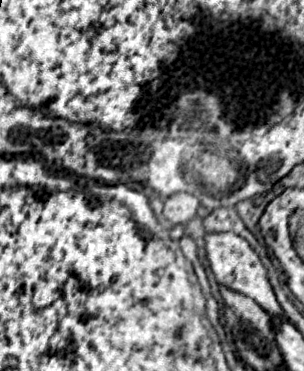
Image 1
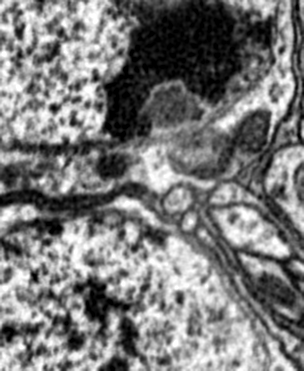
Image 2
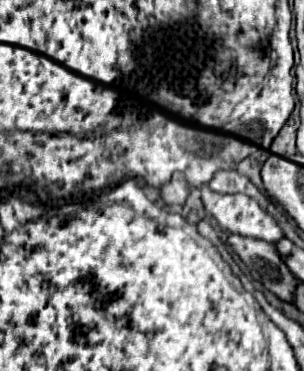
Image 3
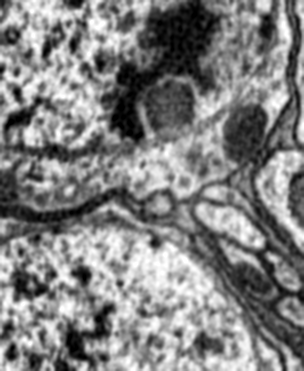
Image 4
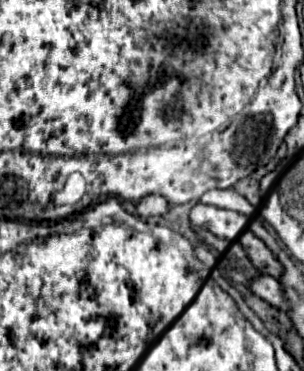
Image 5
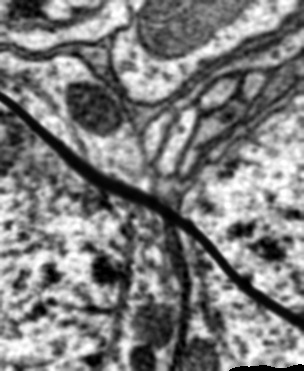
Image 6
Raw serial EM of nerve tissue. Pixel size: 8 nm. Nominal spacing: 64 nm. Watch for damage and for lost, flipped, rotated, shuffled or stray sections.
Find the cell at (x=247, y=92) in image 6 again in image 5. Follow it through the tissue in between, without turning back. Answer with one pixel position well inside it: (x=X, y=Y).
(x=266, y=287)

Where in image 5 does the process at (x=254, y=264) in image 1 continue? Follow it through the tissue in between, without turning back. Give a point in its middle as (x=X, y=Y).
(x=228, y=225)

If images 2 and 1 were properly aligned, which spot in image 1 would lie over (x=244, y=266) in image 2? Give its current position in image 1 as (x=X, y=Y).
(x=216, y=293)

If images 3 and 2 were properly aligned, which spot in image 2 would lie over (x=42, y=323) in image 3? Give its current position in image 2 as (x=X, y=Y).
(x=38, y=332)

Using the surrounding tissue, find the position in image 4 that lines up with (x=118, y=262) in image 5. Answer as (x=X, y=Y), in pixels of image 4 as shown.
(x=111, y=260)

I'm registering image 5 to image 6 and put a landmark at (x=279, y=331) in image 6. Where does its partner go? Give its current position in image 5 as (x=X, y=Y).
(x=5, y=315)

